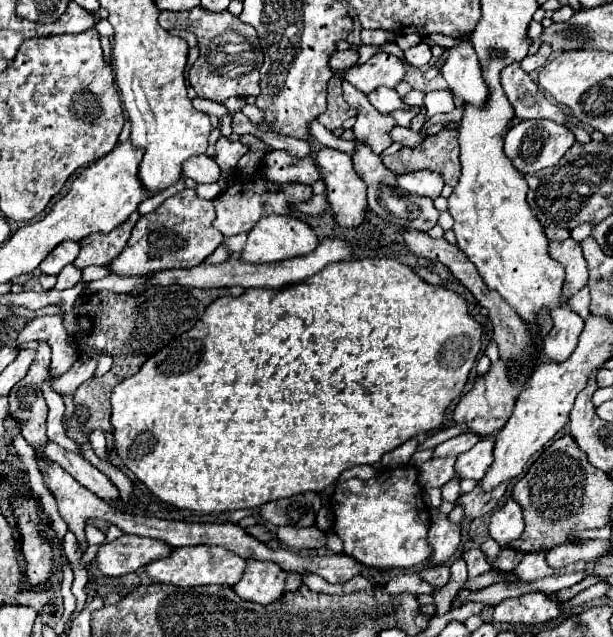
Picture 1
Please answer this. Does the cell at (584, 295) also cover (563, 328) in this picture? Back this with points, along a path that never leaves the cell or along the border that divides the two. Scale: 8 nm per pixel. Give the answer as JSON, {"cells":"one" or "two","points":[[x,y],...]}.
{"cells":"two","points":[[567,300],[569,306],[572,306],[572,309],[576,311],[576,313],[580,315],[580,317],[583,317],[585,320]]}

